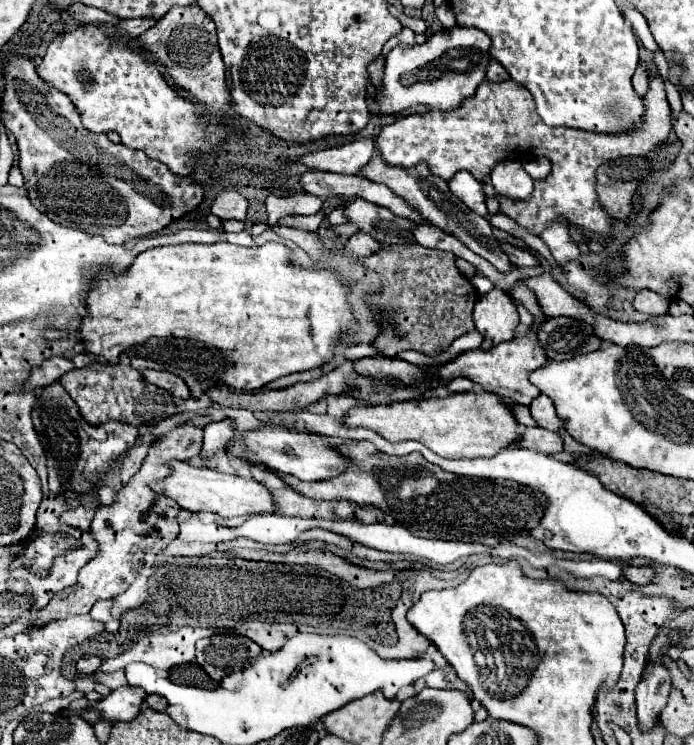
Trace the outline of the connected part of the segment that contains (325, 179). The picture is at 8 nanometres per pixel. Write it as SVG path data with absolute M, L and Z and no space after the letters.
M312 169L300 177L300 185L310 195L318 195L324 199L328 199L328 197L342 197L342 199L360 197L360 199L368 199L370 203L380 203L380 207L388 207L394 215L400 215L414 223L432 225L432 221L424 219L416 209L412 209L404 199L400 199L388 187L384 187L382 183L372 183L370 179L364 179L362 175L340 175L340 173Z

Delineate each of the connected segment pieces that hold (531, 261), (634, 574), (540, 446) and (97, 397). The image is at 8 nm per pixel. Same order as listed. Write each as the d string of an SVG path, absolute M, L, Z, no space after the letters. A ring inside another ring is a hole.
M500 243L500 249L508 255L508 259L516 265L516 267L536 267L538 265L538 259L528 253L528 251L522 251L510 243Z
M628 565L628 567L622 569L622 573L634 585L648 585L654 579L652 567L632 567L632 565Z
M524 427L522 439L516 445L540 453L556 455L562 451L562 437L556 431L548 431L542 427Z
M122 355L120 363L98 363L94 367L84 367L84 369L74 369L66 375L62 375L60 383L64 389L70 393L70 397L76 401L80 407L82 417L92 423L92 425L102 425L106 421L122 421L134 427L140 425L158 425L162 419L172 417L176 413L176 405L172 401L172 395L168 393L168 403L166 403L166 391L150 385L144 381L140 371L136 371L130 365L130 359ZM134 401L136 401L136 415L134 415Z

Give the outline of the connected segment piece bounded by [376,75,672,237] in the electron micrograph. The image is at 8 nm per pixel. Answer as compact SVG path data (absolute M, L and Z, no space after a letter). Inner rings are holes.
M656 75L650 81L650 89L644 95L644 117L642 125L624 135L598 135L568 127L548 127L540 119L534 107L534 99L520 83L506 81L484 81L482 89L452 111L428 111L424 115L408 115L382 129L378 135L378 149L390 165L414 167L426 161L434 175L450 181L458 171L470 171L476 179L486 179L492 167L504 159L534 159L548 157L552 171L546 179L534 183L532 199L504 199L498 195L500 213L514 219L522 229L532 235L540 235L554 221L574 223L600 237L608 235L610 217L600 207L596 187L596 169L618 157L646 155L668 139L672 131L672 111L666 99L662 77Z

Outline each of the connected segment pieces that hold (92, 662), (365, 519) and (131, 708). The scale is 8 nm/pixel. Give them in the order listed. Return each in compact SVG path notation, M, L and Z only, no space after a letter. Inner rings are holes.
M86 655L86 657L82 657L78 663L76 663L76 669L78 669L78 675L84 675L84 677L88 677L88 675L92 675L92 673L96 673L98 669L100 669L100 659L98 657L92 657L92 655Z
M356 507L354 515L362 523L376 523L376 521L384 523L384 519L386 519L386 513L380 511L378 507Z
M126 685L126 687L112 691L108 697L100 699L96 703L96 707L82 713L82 717L92 725L102 719L106 719L110 723L132 721L140 713L144 699L146 699L146 691L140 691L140 687Z

